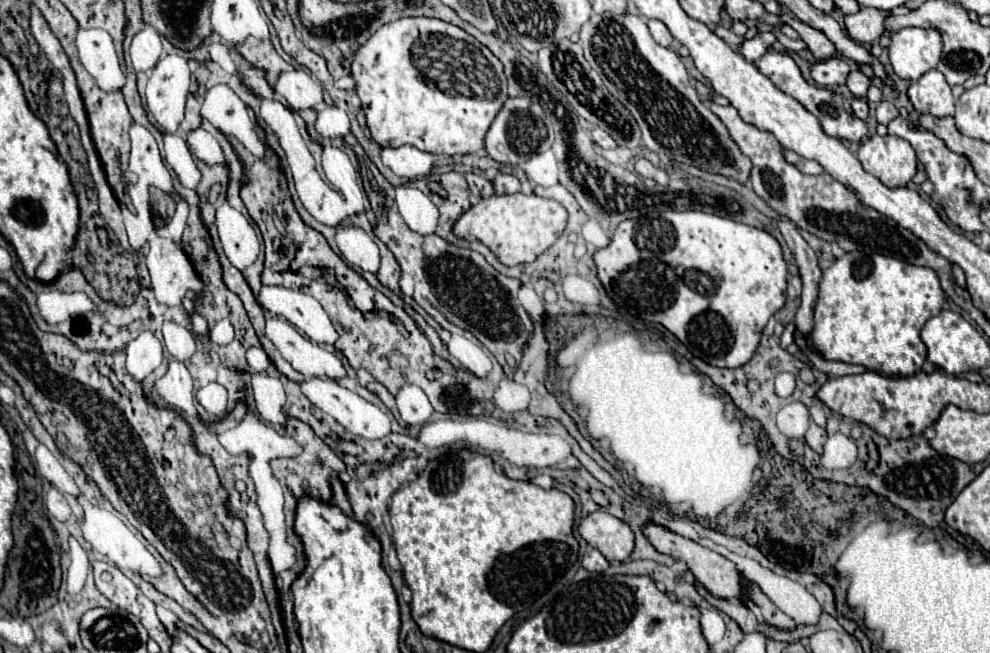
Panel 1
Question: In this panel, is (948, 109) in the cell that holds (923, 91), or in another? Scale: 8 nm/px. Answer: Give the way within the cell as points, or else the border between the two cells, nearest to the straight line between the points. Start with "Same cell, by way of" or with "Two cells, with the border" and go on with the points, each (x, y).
Same cell, by way of (936, 95)

